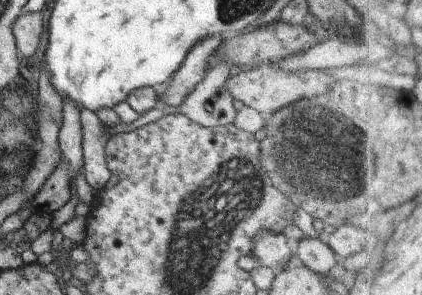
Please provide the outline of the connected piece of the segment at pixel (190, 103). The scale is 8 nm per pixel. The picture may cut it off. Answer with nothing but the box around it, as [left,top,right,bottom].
[107,61,236,135]

